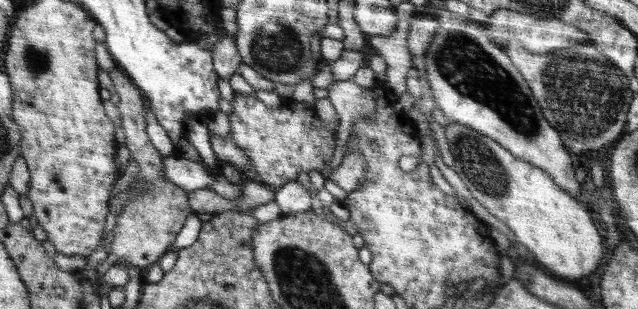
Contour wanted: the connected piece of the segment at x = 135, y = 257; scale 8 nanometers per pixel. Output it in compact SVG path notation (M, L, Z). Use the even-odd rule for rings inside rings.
M117 66L108 72L119 95L119 111L121 113L121 127L125 131L130 156L139 163L140 172L137 179L125 191L126 201L122 203L116 215L116 225L113 231L111 251L119 257L121 263L131 263L139 268L155 266L158 260L171 249L171 244L183 227L185 220L193 215L188 204L188 193L165 178L164 157L153 147L149 136L145 133L146 119L149 113L148 104L139 86L131 83ZM137 186L143 186L144 191L136 191Z

